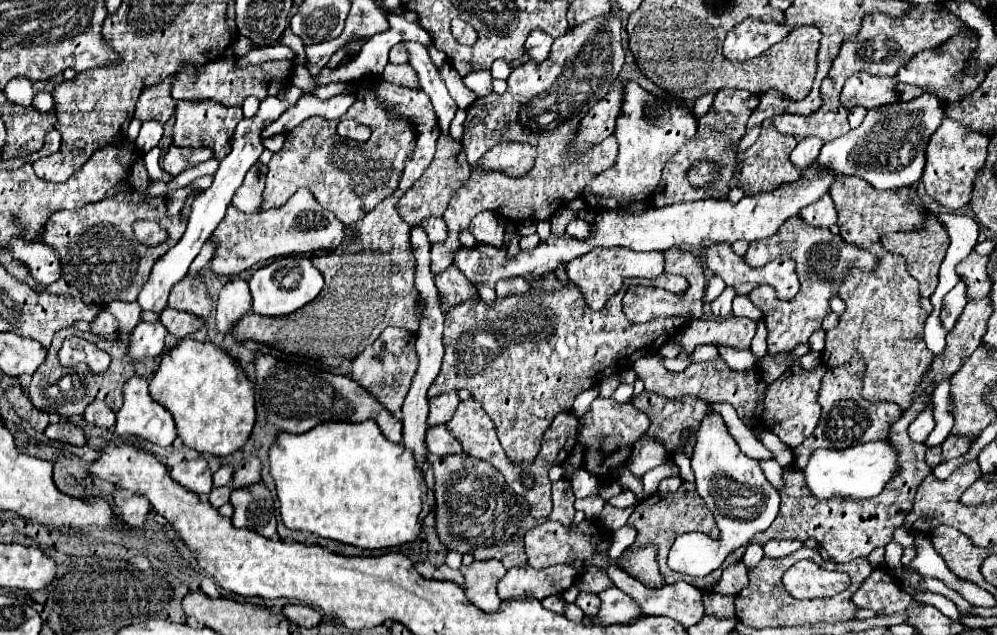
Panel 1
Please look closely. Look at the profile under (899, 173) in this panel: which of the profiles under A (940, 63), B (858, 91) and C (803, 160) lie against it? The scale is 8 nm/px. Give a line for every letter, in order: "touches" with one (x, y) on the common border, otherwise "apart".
A: touches (936, 95)
B: touches (882, 106)
C: touches (818, 154)

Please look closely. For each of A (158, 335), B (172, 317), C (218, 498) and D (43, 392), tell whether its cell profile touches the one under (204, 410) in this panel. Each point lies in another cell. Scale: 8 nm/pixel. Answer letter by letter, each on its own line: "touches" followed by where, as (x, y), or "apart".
A: touches (162, 353)
B: touches (182, 338)
C: apart
D: touches (155, 368)

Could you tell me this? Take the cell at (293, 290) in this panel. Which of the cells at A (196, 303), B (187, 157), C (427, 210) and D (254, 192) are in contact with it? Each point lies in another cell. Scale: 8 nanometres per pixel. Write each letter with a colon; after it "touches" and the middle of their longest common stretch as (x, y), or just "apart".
A: apart
B: apart
C: apart
D: apart

